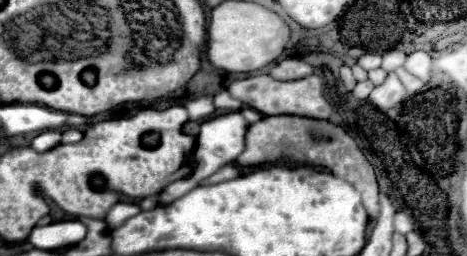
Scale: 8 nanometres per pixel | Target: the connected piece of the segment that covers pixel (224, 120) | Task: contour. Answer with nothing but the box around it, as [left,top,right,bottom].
[159,113,249,204]

